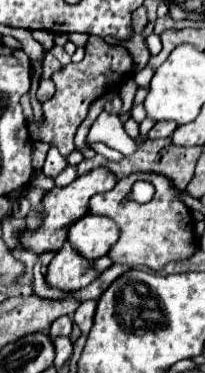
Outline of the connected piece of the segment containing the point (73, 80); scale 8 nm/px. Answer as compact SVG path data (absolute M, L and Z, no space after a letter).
M90 36L86 46L86 56L78 64L68 64L62 70L58 70L52 80L56 84L56 94L42 104L44 108L44 122L32 122L30 134L36 140L54 144L62 154L70 154L74 150L74 134L78 126L84 122L88 106L112 84L122 84L124 78L134 74L134 64L130 54L122 46L110 46L100 36Z

